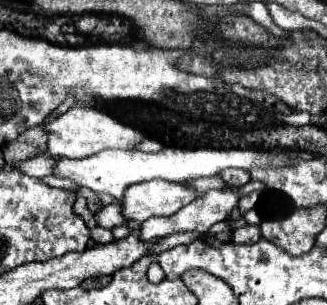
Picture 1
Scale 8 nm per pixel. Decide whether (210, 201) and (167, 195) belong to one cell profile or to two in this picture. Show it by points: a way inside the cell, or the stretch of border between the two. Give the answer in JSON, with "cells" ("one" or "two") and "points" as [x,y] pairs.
{"cells":"two","points":[[137,225],[152,217],[172,216],[179,210],[182,210],[183,206],[188,206],[191,202],[196,201],[200,195]]}

